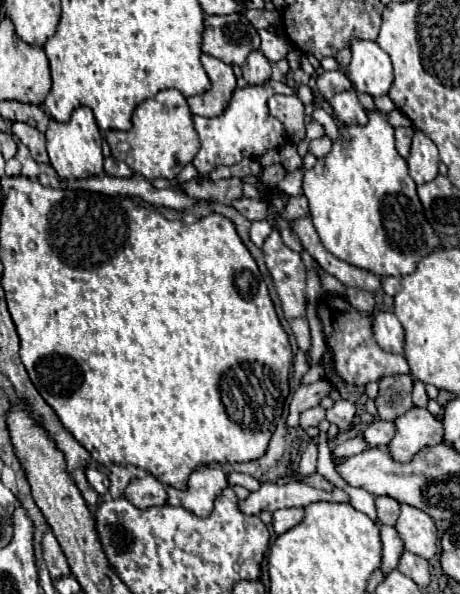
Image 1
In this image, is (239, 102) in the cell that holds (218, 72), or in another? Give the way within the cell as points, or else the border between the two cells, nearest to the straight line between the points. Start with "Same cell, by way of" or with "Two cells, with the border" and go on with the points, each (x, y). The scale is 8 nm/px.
Two cells, with the border (193, 116), (215, 117), (221, 115), (228, 106), (232, 91), (237, 87)

